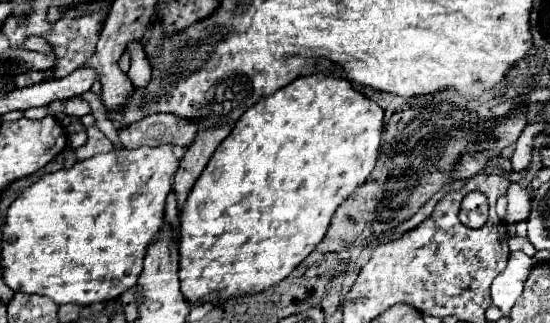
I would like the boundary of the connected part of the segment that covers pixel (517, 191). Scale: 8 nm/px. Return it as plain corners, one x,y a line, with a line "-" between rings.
510,184
506,190
506,196
508,196
508,212
504,222
526,220
526,214
530,210
530,196
526,194
526,190
518,184

